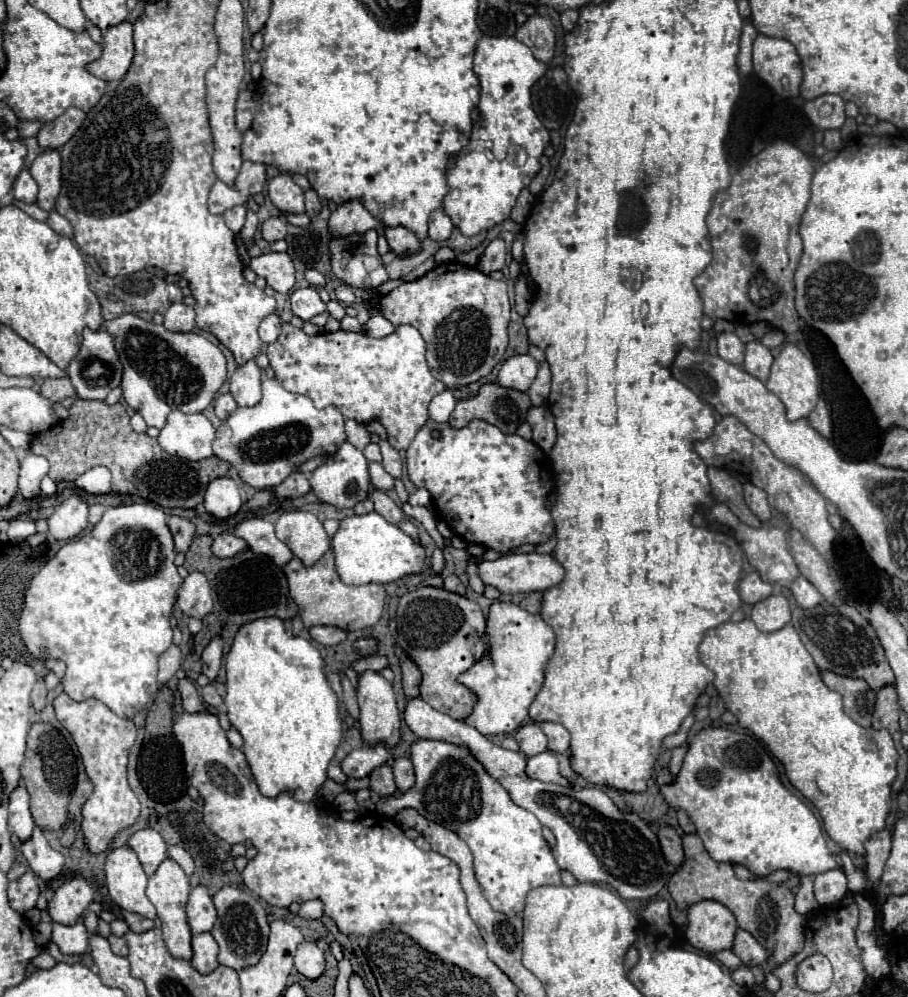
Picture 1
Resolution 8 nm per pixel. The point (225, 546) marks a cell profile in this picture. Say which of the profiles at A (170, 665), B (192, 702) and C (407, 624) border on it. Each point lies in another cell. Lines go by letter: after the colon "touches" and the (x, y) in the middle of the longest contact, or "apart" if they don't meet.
A: apart
B: apart
C: apart

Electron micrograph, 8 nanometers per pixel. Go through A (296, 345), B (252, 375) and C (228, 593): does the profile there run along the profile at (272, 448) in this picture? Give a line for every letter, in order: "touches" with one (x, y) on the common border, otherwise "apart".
A: touches (308, 397)
B: touches (260, 398)
C: apart

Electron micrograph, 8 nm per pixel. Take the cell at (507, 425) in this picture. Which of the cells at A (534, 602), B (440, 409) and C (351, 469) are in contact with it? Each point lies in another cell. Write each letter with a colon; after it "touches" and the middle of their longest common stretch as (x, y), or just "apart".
A: apart
B: touches (451, 412)
C: apart

